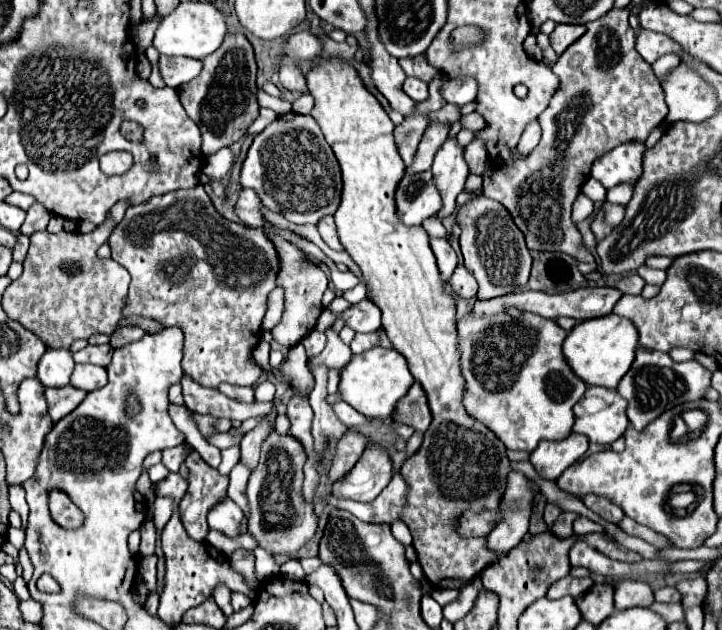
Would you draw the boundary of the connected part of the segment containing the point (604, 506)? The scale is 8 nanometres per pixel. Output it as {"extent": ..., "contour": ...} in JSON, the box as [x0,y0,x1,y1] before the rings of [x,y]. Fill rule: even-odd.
{"extent":[582,496,624,524],"contour":[[[582,496],[582,502],[584,502],[594,514],[598,514],[602,520],[620,524],[620,520],[624,518],[624,514],[620,512],[620,508],[616,508],[616,504],[612,504],[610,500],[604,500],[604,498],[598,498],[598,496]]]}

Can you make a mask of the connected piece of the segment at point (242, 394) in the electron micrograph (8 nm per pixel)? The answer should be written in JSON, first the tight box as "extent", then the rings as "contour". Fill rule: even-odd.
{"extent":[218,384,254,402],"contour":[[[220,384],[218,390],[232,400],[254,402],[254,388],[240,388],[240,386],[232,386],[232,384]]]}

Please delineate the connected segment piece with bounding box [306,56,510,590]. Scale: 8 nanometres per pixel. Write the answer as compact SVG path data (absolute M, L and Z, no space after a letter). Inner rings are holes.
M330 56L322 60L320 64L312 66L312 70L306 74L310 94L316 98L316 106L312 108L312 118L318 122L318 126L324 132L326 142L332 146L340 168L342 168L342 200L338 210L334 212L338 236L344 246L344 250L350 254L350 258L358 264L364 280L368 298L378 304L382 310L382 328L386 328L388 338L392 340L394 348L406 358L408 368L412 376L424 386L432 410L432 424L424 434L422 448L416 452L416 456L408 458L400 474L406 480L408 494L406 494L406 506L402 508L400 520L410 528L412 532L412 546L416 548L418 562L424 570L424 576L434 588L444 590L460 590L468 580L476 578L490 562L496 562L498 556L494 552L488 552L486 538L472 538L464 540L462 536L456 536L456 530L452 528L452 516L462 510L478 510L480 508L498 508L500 500L504 496L504 484L506 474L510 472L510 460L506 456L506 446L492 434L488 428L484 428L480 422L472 420L468 412L464 412L462 396L464 396L464 378L460 376L460 354L458 354L458 332L456 332L456 304L450 294L446 294L444 284L440 284L440 272L434 260L434 252L428 242L428 234L422 226L404 226L396 222L396 210L394 210L394 190L400 178L404 176L404 162L400 160L396 146L394 146L394 124L384 112L382 104L376 100L376 96L364 86L360 74L352 64L348 64L344 58Z

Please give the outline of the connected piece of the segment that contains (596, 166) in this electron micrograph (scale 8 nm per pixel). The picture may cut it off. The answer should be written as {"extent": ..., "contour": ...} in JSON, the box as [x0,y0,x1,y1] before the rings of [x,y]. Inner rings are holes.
{"extent":[590,142,644,190],"contour":[[[644,142],[620,144],[592,164],[590,176],[598,180],[606,190],[616,184],[634,184],[642,176],[644,152]]]}

